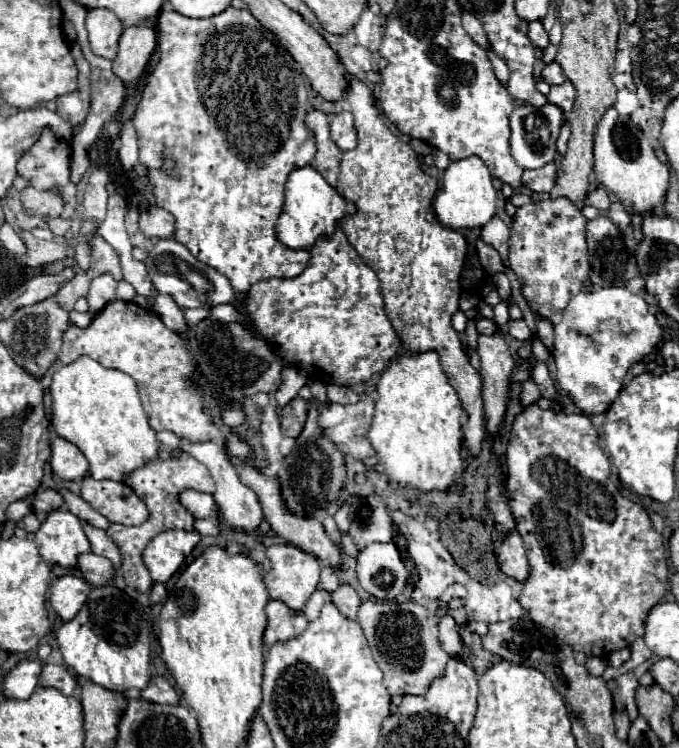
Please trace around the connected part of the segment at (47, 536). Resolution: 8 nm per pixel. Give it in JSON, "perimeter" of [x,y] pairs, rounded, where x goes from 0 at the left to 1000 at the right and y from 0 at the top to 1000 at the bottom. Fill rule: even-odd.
{"perimeter":[[[97,680],[74,683],[59,707],[50,713],[50,723],[65,750],[91,758],[109,758],[112,745],[133,737],[118,694]]]}

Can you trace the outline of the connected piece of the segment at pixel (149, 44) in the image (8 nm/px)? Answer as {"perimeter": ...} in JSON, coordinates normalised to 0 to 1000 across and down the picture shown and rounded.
{"perimeter":[[[218,33],[186,36],[177,49],[174,74],[168,79],[168,98],[186,111],[206,103],[212,95],[227,63],[230,63],[230,39]]]}

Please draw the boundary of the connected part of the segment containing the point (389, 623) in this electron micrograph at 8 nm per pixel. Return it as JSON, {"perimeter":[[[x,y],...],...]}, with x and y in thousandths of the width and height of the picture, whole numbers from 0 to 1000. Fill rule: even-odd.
{"perimeter":[[[533,803],[527,833],[566,900],[566,918],[574,929],[624,929],[633,913],[654,900],[660,873],[645,857],[645,828],[622,809],[580,803]]]}

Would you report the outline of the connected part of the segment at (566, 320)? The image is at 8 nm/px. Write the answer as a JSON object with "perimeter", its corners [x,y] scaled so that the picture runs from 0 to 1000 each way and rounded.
{"perimeter":[[[922,384],[878,386],[869,392],[851,392],[839,400],[837,410],[828,416],[828,426],[816,434],[816,480],[819,480],[819,512],[825,523],[842,533],[842,539],[863,555],[890,552],[913,528],[922,496],[946,483],[975,453],[975,437],[966,424],[954,416],[954,405],[925,389]]]}

